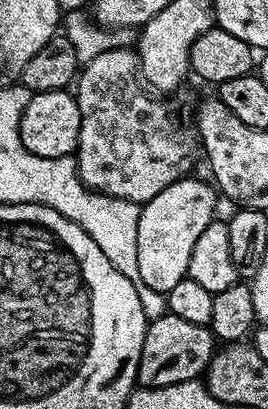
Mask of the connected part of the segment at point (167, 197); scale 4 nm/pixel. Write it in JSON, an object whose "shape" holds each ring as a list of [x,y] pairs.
{"shape":[[[183,178],[170,184],[156,198],[141,205],[142,213],[136,230],[136,262],[140,265],[140,278],[144,286],[163,294],[172,290],[176,282],[187,279],[188,258],[192,258],[192,246],[196,238],[216,218],[214,207],[220,201],[213,183]]]}

